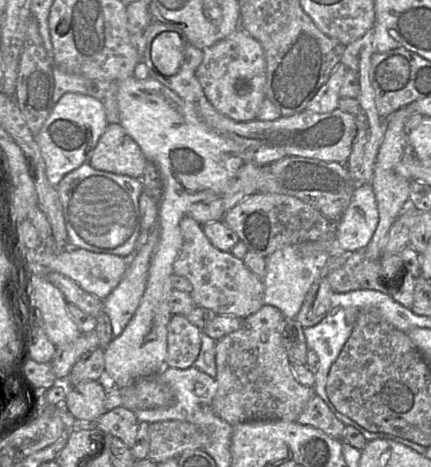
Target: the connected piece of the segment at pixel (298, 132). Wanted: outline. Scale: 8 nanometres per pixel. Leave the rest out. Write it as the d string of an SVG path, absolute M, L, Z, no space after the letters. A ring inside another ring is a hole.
M159 21L153 23L147 37L146 48L143 52L143 62L148 67L149 76L173 90L187 103L192 105L200 119L208 127L231 138L238 144L251 145L248 146L246 154L254 155L262 146L280 146L281 149L285 149L286 156L284 157L302 157L344 164L347 162L352 151L353 141L357 134L356 118L354 114L343 112L337 108L332 112L323 114L303 110L300 113L291 116L281 116L274 120L259 120L255 118L249 121L234 121L219 113L206 98L196 77L197 68L202 62L203 50L189 43L185 45L184 60L177 73L174 75L165 75L161 73L154 66L151 59L151 47L154 39L160 33L180 32L174 29L176 28Z

